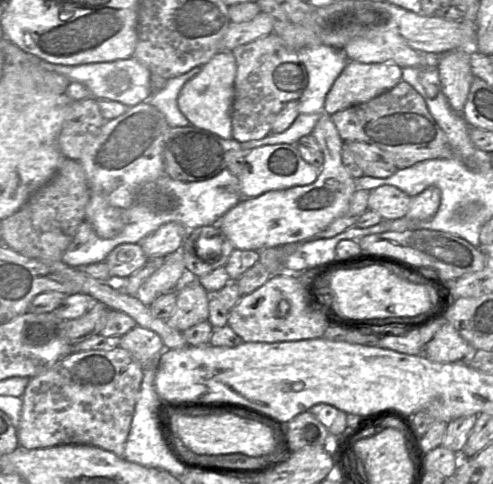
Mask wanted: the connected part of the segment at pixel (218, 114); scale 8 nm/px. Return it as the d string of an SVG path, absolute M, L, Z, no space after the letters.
M221 50L201 69L201 72L181 89L178 107L194 127L207 130L223 139L232 139L231 111L237 71L235 57L230 51Z

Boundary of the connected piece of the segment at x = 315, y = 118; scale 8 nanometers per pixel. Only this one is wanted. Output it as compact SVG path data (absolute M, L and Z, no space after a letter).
M325 113L300 114L294 123L284 132L269 134L260 140L241 143L241 147L243 151L249 152L254 148L264 145L276 145L281 143L296 145L301 137L312 134L315 125L321 119L322 114Z

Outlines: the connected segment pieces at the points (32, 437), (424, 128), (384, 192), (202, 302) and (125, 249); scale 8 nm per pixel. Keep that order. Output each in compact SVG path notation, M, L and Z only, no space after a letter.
M120 346L73 352L48 371L30 379L21 397L22 412L17 429L19 447L33 450L63 444L92 445L124 458L125 444L142 379L143 364Z
M404 80L370 101L338 111L330 118L344 142L357 141L377 146L389 154L397 169L424 160L457 157L457 152L431 115L423 97Z
M383 185L370 191L368 208L377 212L383 220L396 220L407 214L410 198L392 185Z
M196 280L177 291L176 307L166 321L173 329L183 332L207 321L209 317L209 294Z
M125 243L117 246L105 259L112 280L122 280L141 269L148 261L139 244Z

